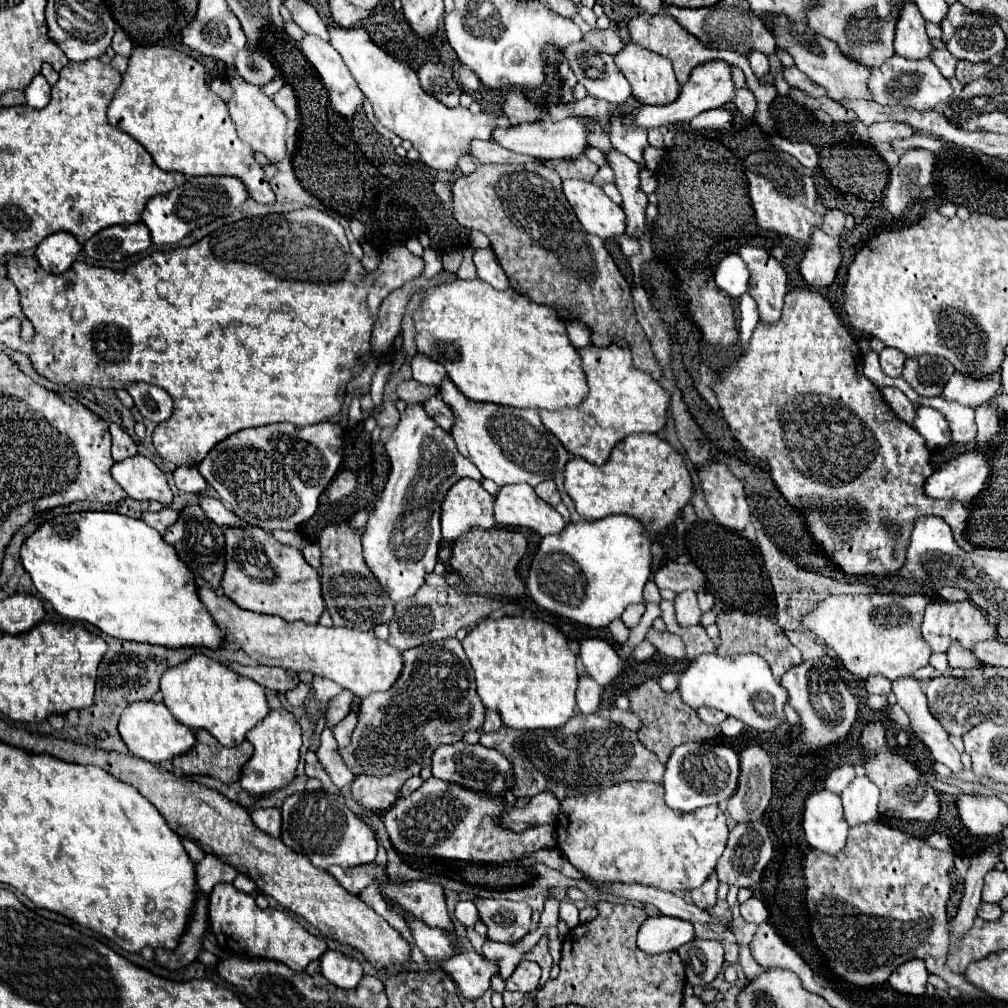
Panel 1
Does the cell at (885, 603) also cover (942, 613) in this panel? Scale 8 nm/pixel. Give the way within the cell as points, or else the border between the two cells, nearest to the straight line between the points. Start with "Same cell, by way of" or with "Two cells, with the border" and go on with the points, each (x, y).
Two cells, with the border (931, 602), (924, 611), (924, 620), (921, 626), (921, 632), (923, 638), (925, 639), (925, 642), (930, 646), (932, 653)

